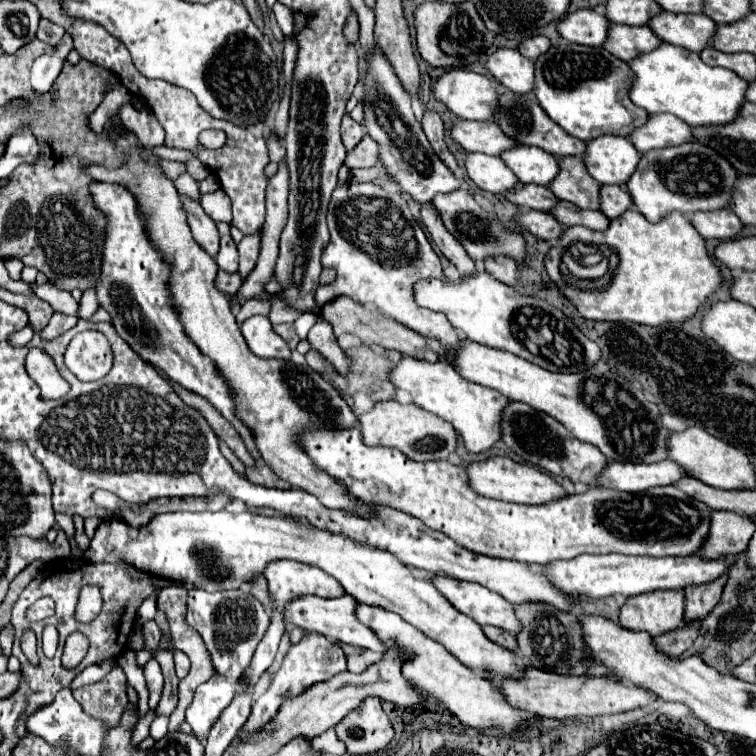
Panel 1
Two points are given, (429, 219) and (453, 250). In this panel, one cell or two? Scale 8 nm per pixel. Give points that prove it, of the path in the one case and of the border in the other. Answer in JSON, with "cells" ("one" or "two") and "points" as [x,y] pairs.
{"cells":"one","points":[[447,241]]}

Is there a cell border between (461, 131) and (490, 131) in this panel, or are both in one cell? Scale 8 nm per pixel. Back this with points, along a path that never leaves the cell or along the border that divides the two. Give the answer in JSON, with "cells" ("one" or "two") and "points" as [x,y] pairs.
{"cells":"one","points":[[468,138]]}

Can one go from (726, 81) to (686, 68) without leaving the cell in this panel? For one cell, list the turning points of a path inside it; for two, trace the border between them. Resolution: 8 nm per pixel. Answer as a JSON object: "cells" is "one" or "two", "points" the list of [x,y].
{"cells":"one","points":[[706,73]]}

